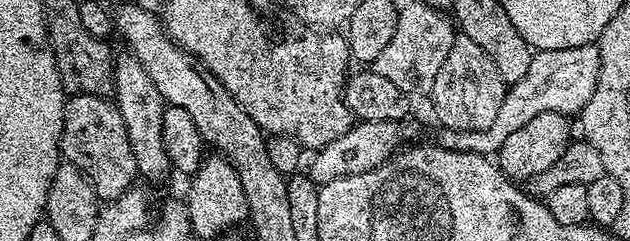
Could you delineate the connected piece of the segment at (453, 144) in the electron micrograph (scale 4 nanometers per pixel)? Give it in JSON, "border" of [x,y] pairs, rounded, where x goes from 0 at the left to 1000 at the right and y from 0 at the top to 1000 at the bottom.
{"border":[[[948,183],[933,191],[908,191],[902,207],[849,212],[844,261],[825,340],[808,353],[800,390],[800,423],[794,423],[794,456],[787,490],[776,510],[771,539],[717,539],[697,527],[692,589],[702,614],[725,631],[754,631],[763,647],[783,651],[794,606],[825,523],[833,523],[851,473],[889,465],[894,473],[922,469],[924,444],[940,407],[940,373],[946,373],[946,340],[952,307],[952,224]]]}

